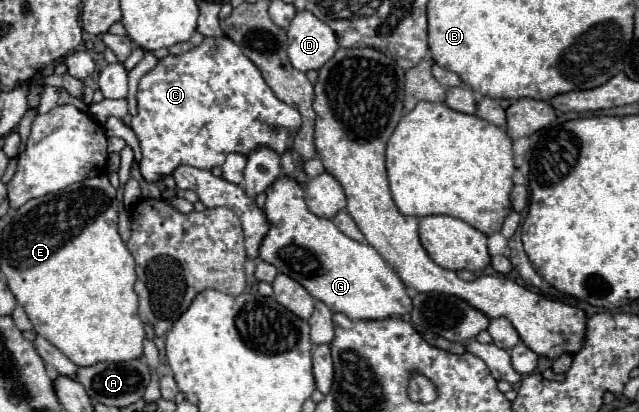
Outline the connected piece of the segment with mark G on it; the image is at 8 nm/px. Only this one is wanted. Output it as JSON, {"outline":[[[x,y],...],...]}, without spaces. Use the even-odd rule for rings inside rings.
{"outline":[[[277,178],[267,188],[263,210],[271,230],[261,244],[259,258],[273,264],[281,274],[297,280],[311,296],[325,302],[333,312],[341,312],[351,320],[385,320],[413,310],[405,284],[377,250],[367,242],[351,240],[329,218],[315,216],[307,208],[303,188],[295,178]]]}

